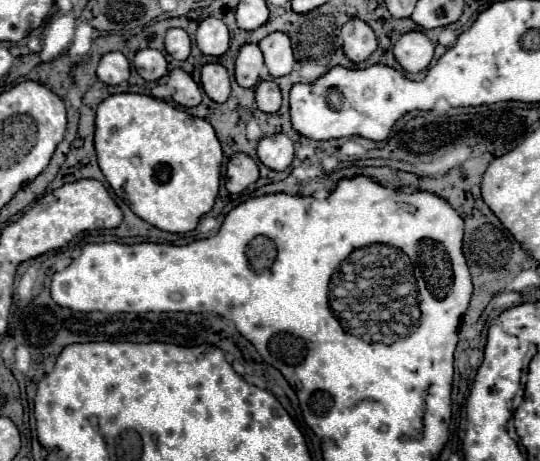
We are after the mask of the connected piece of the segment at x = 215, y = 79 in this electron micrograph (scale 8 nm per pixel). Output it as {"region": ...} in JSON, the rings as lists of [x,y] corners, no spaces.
{"region":[[[206,63],[202,67],[202,87],[212,101],[224,103],[230,97],[228,71],[220,63]]]}

